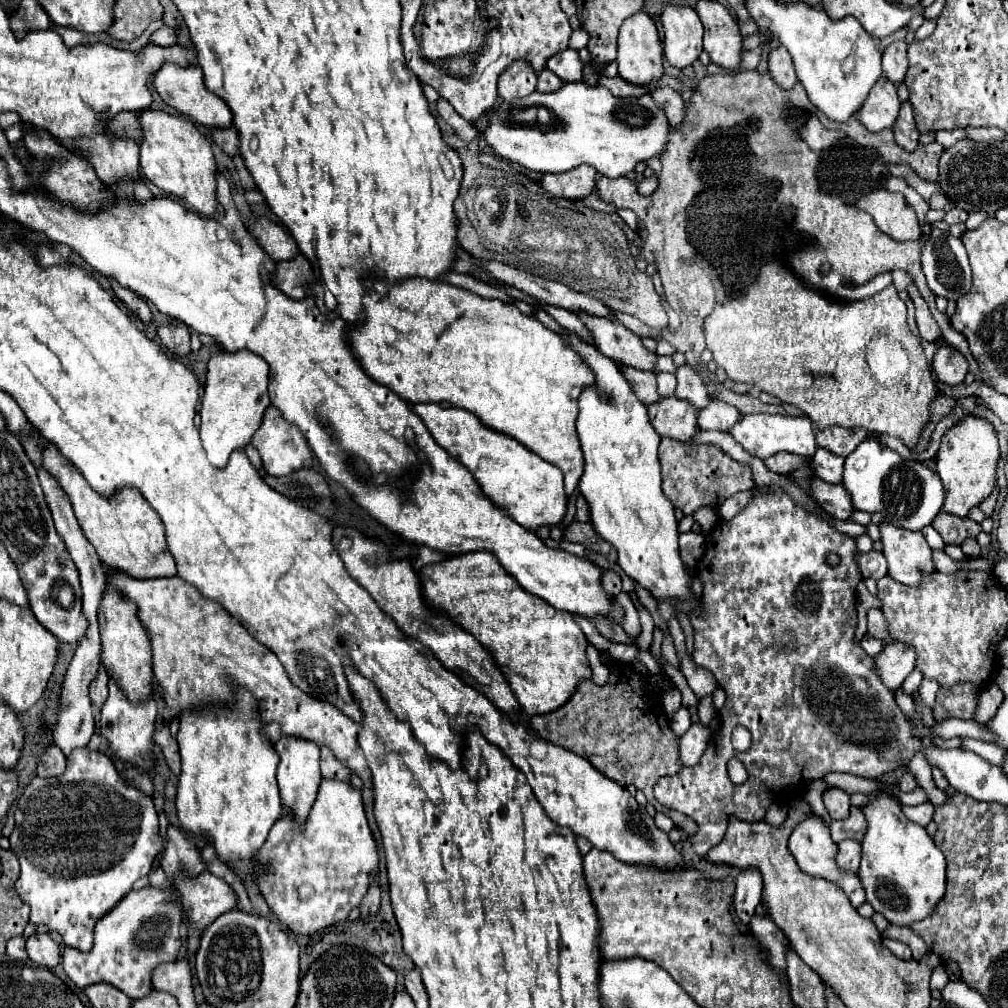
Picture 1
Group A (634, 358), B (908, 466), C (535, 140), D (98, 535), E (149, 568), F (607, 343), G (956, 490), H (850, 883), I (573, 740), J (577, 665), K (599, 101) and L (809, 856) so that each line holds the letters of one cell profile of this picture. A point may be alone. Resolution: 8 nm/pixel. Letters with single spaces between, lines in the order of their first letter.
A F
B
C K
D E
G
H L
I
J

